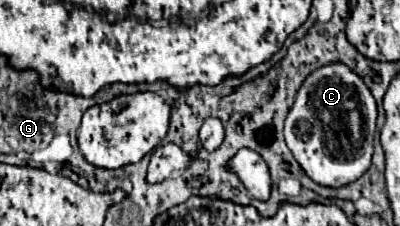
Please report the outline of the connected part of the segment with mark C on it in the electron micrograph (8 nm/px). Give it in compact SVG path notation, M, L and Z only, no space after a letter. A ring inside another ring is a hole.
M324 64L310 72L284 122L286 146L302 170L322 186L344 186L360 178L372 160L376 130L376 100L364 80L346 64Z

